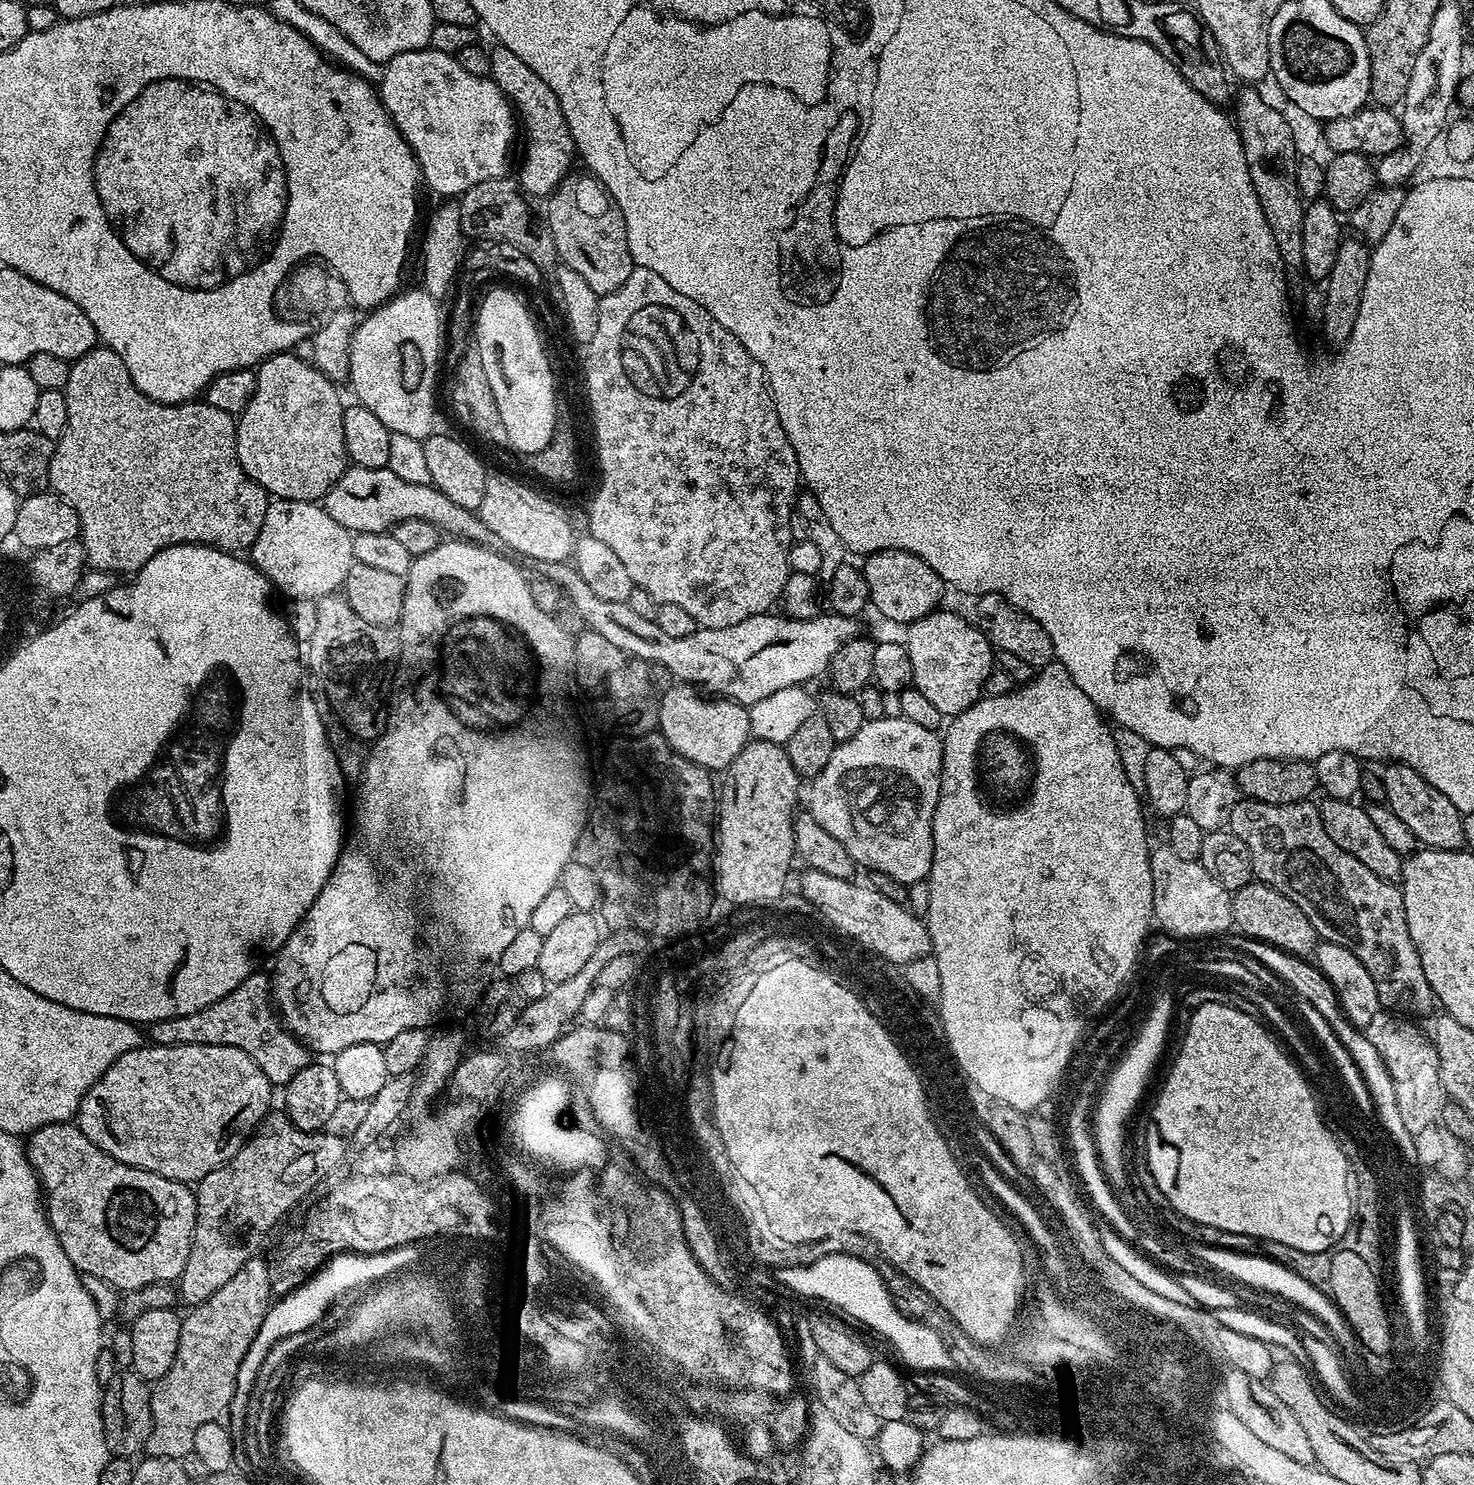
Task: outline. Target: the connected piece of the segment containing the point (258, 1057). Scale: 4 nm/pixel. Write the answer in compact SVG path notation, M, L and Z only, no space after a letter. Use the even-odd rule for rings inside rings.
M257 970L239 984L226 998L218 998L210 1006L198 1010L194 1014L186 1014L178 1018L166 1018L151 1025L150 1038L152 1044L213 1044L214 1046L234 1046L242 1050L242 1054L250 1054L254 1058L254 1066L266 1074L273 1086L283 1086L310 1063L310 1053L280 1023L274 1011L274 996L270 991L270 980L263 971Z

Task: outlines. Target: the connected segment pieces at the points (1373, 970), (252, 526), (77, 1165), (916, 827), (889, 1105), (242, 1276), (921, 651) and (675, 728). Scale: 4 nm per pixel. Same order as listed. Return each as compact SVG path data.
M1240 798L1230 814L1228 828L1246 842L1252 859L1252 875L1259 883L1270 885L1278 894L1286 894L1286 898L1310 918L1321 941L1341 944L1358 954L1358 962L1362 962L1370 978L1374 978L1381 1009L1404 1018L1418 1018L1416 1016L1424 1016L1434 1008L1436 996L1430 990L1430 982L1426 982L1426 970L1422 970L1422 958L1414 946L1414 938L1410 938L1403 891L1393 881L1378 878L1374 870L1366 870L1354 854L1342 850L1342 846L1326 834L1320 809L1315 803L1267 804Z
M97 346L91 348L84 356L71 361L69 380L63 388L66 398L66 430L60 439L55 441L56 452L50 462L50 474L48 483L51 491L62 497L78 514L80 523L80 535L78 537L84 545L84 558L88 568L106 570L115 574L134 574L154 554L158 554L164 548L175 544L205 544L211 548L220 548L223 552L244 554L249 551L258 538L258 530L262 530L262 518L266 518L266 510L270 503L268 491L252 480L242 470L238 462L238 450L236 449L236 421L237 417L226 414L226 410L218 410L214 406L203 402L185 402L183 404L159 404L156 400L146 398L138 386L134 386L134 378L130 378L130 370L126 370L126 362L114 354L114 350Z
M72 1122L42 1126L38 1131L27 1137L26 1151L28 1162L32 1165L32 1169L36 1172L36 1179L40 1182L42 1203L48 1217L48 1225L54 1230L62 1250L66 1250L66 1258L70 1258L70 1262L75 1266L77 1272L100 1278L102 1282L108 1283L110 1287L119 1290L121 1293L138 1290L140 1287L150 1286L151 1284L167 1284L179 1281L182 1270L186 1266L186 1258L190 1258L190 1246L196 1225L196 1194L189 1185L179 1184L176 1180L170 1178L162 1178L150 1170L142 1170L118 1162L110 1154L106 1154L101 1148L94 1146L94 1142L90 1142L90 1138L86 1138L86 1134L82 1134L82 1130Z
M881 716L878 720L865 720L864 725L854 735L854 738L837 743L834 754L830 754L830 762L826 762L826 766L822 766L822 770L814 777L811 784L812 808L810 808L810 815L826 830L830 830L830 834L834 834L834 838L838 838L838 842L842 842L842 846L846 846L846 850L850 850L857 865L864 867L865 864L866 869L889 875L890 878L897 879L898 882L907 886L915 886L927 881L934 854L932 819L934 810L940 801L940 787L944 785L944 742L939 731L926 730L926 726L917 726L915 722L905 720L903 716L898 718Z
M786 963L783 967L776 968L775 972L756 976L754 982L756 985L747 989L747 996L741 1002L736 1026L731 1029L730 1038L723 1041L724 1056L717 1058L716 1065L710 1068L710 1075L712 1092L717 1096L720 1126L728 1148L731 1148L733 1159L740 1165L740 1171L763 1195L774 1229L787 1237L787 1240L800 1240L802 1243L830 1238L842 1231L868 1235L877 1243L883 1259L888 1259L895 1271L904 1273L926 1290L937 1305L948 1312L963 1335L976 1344L1003 1345L1013 1335L1012 1323L1015 1322L1016 1315L1020 1312L1020 1303L1024 1300L1024 1256L1020 1253L1020 1244L1012 1237L1011 1230L980 1201L981 1193L969 1192L968 1184L965 1184L964 1178L957 1171L936 1128L929 1123L920 1084L912 1071L909 1071L905 1060L901 1059L900 1052L897 1052L885 1032L881 1031L880 1025L860 1003L832 983L821 971L812 971L812 968L807 968L804 964Z
M260 1259L247 1260L222 1290L210 1294L206 1302L195 1305L189 1311L192 1313L181 1319L178 1354L174 1354L170 1370L151 1389L153 1429L146 1447L148 1456L178 1461L191 1456L195 1432L227 1413L242 1358L246 1358L246 1350L250 1350L250 1342L254 1342L258 1326L262 1326L260 1316L266 1318L268 1305L274 1300L269 1261Z
M937 610L928 616L918 618L907 625L909 640L907 642L910 663L914 666L912 683L929 702L934 702L940 713L946 718L962 715L976 700L981 699L987 676L994 669L994 647L971 619L959 616L956 612Z
M680 682L660 696L659 735L665 736L678 754L698 766L731 769L734 758L738 758L752 736L748 708L734 700L699 696L696 692L699 691L695 687Z

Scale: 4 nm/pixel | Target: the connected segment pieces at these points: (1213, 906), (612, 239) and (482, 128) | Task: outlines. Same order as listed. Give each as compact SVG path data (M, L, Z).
M1162 844L1149 853L1151 858L1151 881L1154 882L1154 902L1152 903L1153 919L1155 923L1163 927L1162 930L1176 938L1188 940L1194 936L1204 936L1206 934L1216 934L1226 929L1231 929L1233 908L1232 895L1226 891L1220 883L1207 874L1199 861L1183 860L1174 852L1172 848Z
M569 174L547 197L548 229L554 238L559 263L582 274L597 296L618 290L630 278L634 267L626 238L626 222L622 210L613 202L611 194L591 174Z
M431 46L419 48L418 50L406 50L406 54L394 54L382 68L382 75L378 81L378 91L380 100L384 104L384 109L388 112L388 117L394 122L397 130L402 134L402 138L412 148L412 153L416 156L416 161L420 164L420 175L423 181L433 188L442 198L459 198L463 196L470 186L478 186L478 182L487 180L499 180L505 175L508 168L508 155L512 152L512 143L518 140L518 117L513 109L512 103L502 94L502 90L488 76L470 74L456 60L455 56L440 52Z

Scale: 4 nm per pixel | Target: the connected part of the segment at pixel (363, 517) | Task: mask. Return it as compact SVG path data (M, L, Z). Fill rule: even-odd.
M345 468L342 478L330 486L322 501L322 507L338 526L353 534L360 532L387 532L406 518L420 518L443 530L449 537L473 542L488 542L493 539L486 522L480 520L473 509L450 502L431 484L415 484L398 478L389 468Z

